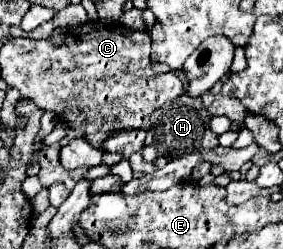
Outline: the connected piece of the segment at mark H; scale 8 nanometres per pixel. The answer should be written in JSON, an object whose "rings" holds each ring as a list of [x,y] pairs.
{"rings":[[[181,95],[173,103],[153,113],[151,117],[153,127],[147,131],[145,145],[155,147],[159,155],[171,155],[171,157],[185,155],[185,153],[197,153],[197,151],[201,153],[211,151],[219,143],[217,143],[217,135],[209,129],[209,121],[211,121],[211,115],[205,111],[201,99],[191,99],[187,95]]]}

